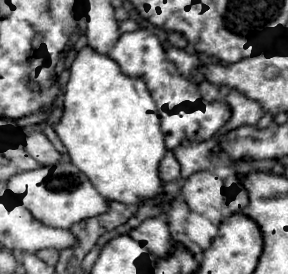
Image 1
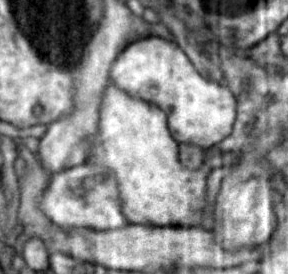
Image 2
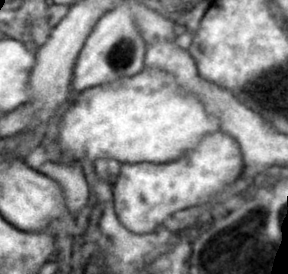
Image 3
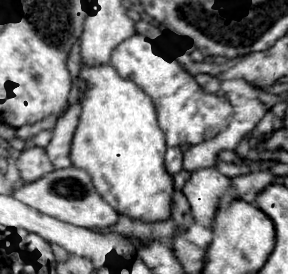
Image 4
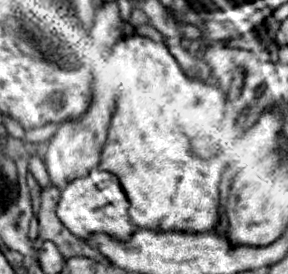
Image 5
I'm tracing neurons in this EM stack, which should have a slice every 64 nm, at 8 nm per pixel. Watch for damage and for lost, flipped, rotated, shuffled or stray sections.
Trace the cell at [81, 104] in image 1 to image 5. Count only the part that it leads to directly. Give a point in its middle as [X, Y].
[169, 186]

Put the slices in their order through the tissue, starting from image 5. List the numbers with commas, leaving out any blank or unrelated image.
5, 2, 3, 4, 1

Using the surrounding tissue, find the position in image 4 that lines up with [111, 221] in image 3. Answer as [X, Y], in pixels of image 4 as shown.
[226, 138]

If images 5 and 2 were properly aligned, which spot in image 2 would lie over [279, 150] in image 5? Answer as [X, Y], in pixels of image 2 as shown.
[285, 152]

